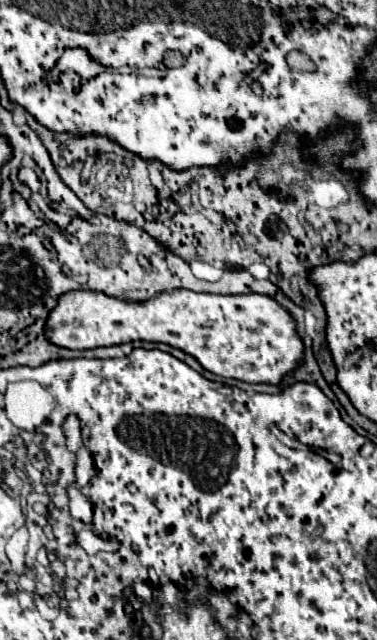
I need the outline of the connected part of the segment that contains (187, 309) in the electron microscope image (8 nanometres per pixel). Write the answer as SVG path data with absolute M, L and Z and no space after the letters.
M175 289L171 293L161 293L143 303L125 303L95 291L73 291L63 295L63 299L59 299L57 307L51 311L47 319L47 339L67 349L109 347L109 345L119 345L135 339L167 343L193 355L207 371L221 377L239 379L245 383L279 385L285 375L301 367L305 361L305 345L297 335L295 317L287 309L283 309L275 299L267 295L257 295L257 293L211 295L211 293Z

